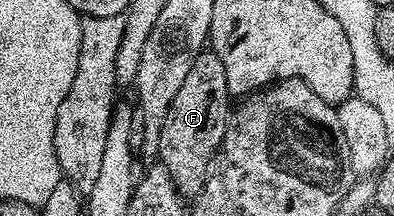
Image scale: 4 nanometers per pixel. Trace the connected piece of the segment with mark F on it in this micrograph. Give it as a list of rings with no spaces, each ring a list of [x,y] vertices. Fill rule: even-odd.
[[[212,50],[201,52],[187,73],[183,86],[179,86],[179,94],[175,94],[175,102],[171,102],[167,118],[163,118],[163,130],[159,130],[159,146],[155,153],[183,198],[192,198],[203,190],[206,178],[211,175],[209,163],[216,152],[218,155],[222,151],[230,115],[231,97],[223,62],[219,62]]]

